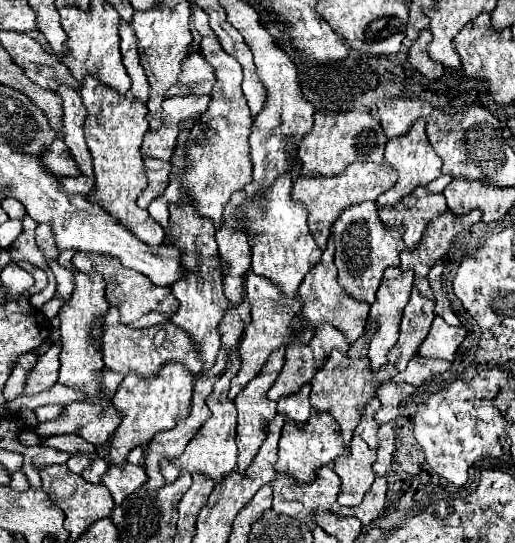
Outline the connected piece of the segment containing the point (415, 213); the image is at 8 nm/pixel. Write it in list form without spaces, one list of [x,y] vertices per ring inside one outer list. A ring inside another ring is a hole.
[[[416,188],[412,194],[408,194],[402,202],[394,206],[380,206],[376,202],[378,214],[382,222],[390,230],[404,226],[404,242],[406,248],[416,248],[418,242],[422,240],[422,234],[426,230],[426,224],[442,210],[446,210],[446,200],[444,194],[434,194],[428,188]]]

